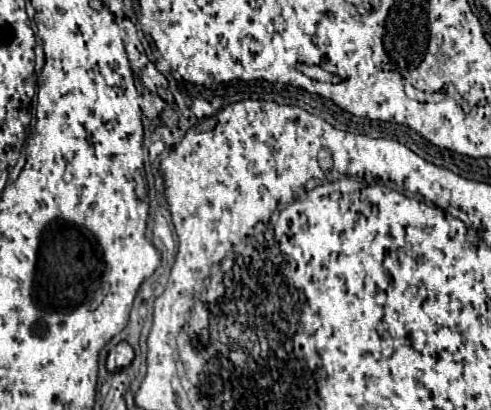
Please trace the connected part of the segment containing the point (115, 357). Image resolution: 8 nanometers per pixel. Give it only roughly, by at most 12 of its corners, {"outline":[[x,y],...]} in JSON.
{"outline":[[127,342],[117,344],[107,358],[111,374],[127,368],[133,348]]}

